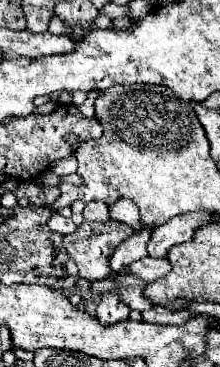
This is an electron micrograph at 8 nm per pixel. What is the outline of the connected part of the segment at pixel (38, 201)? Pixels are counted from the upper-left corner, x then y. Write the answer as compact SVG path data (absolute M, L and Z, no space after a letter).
M21 182L19 184L16 197L18 200L27 198L31 204L36 204L36 206L46 205L43 190L33 182Z

